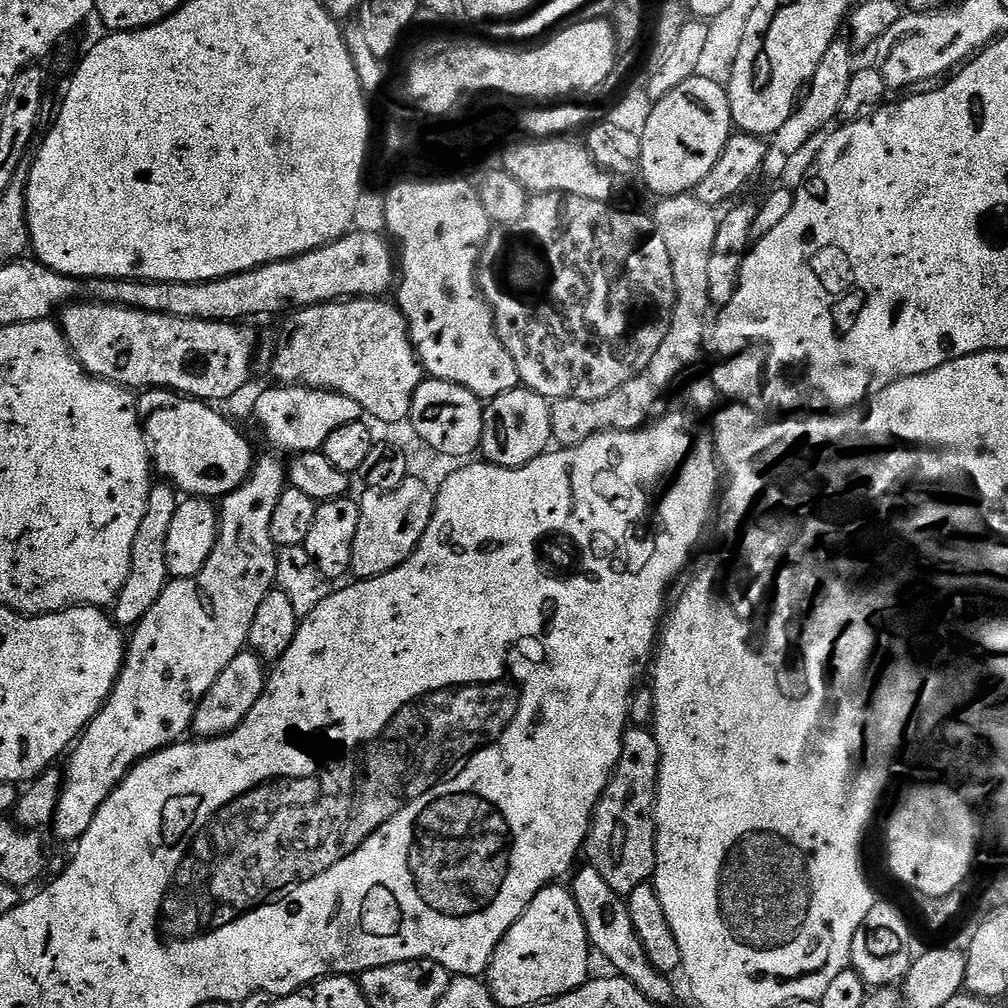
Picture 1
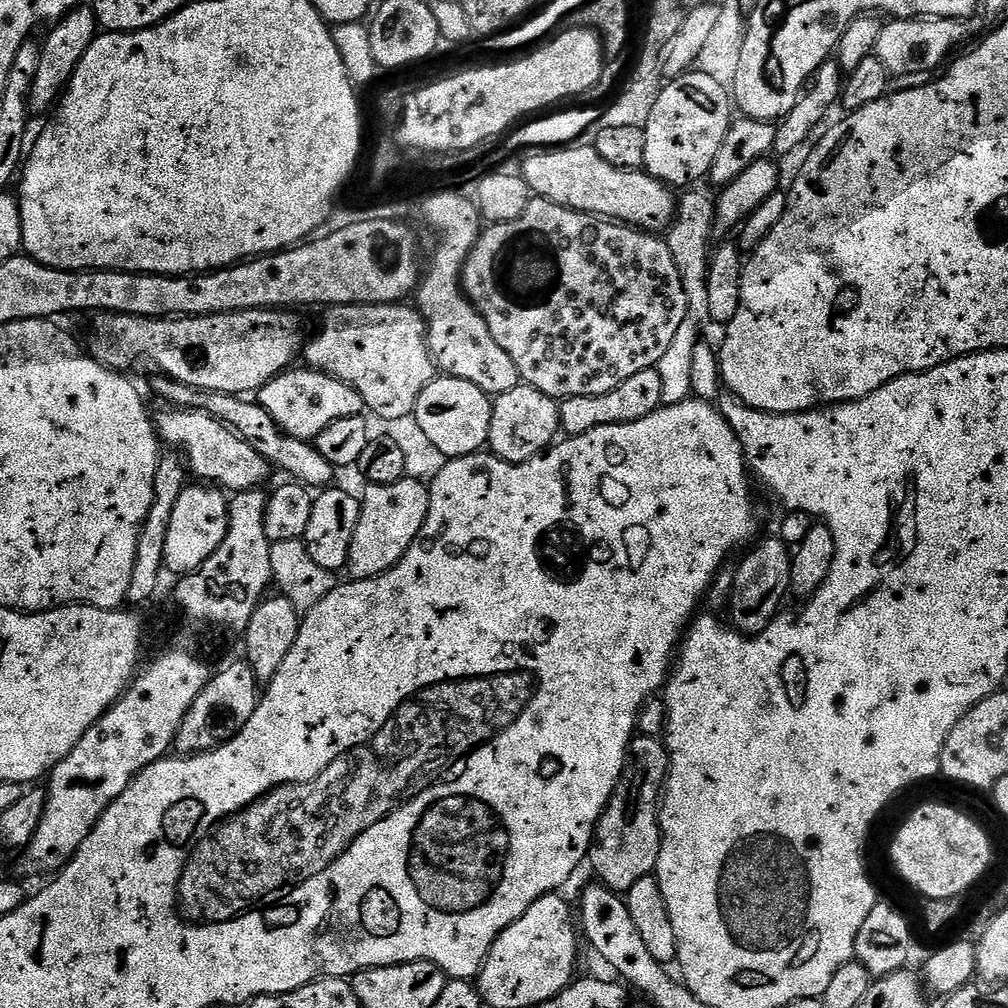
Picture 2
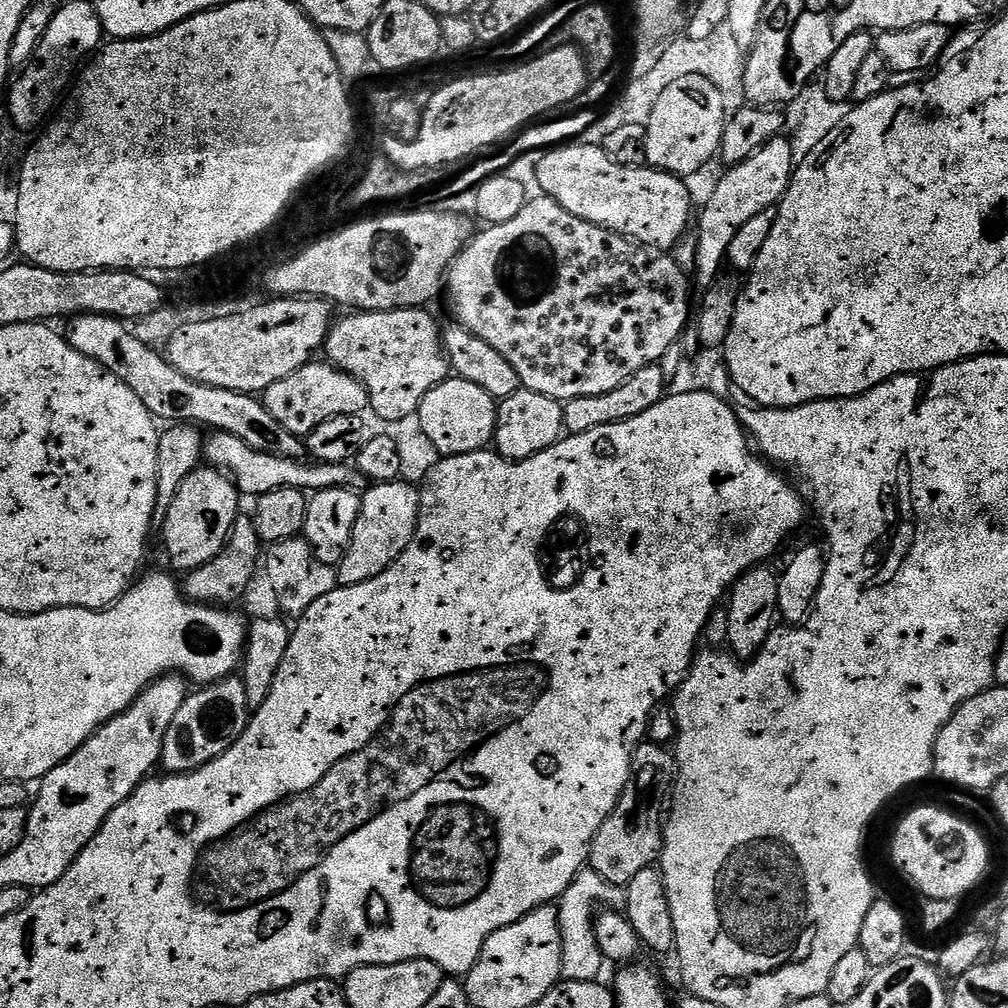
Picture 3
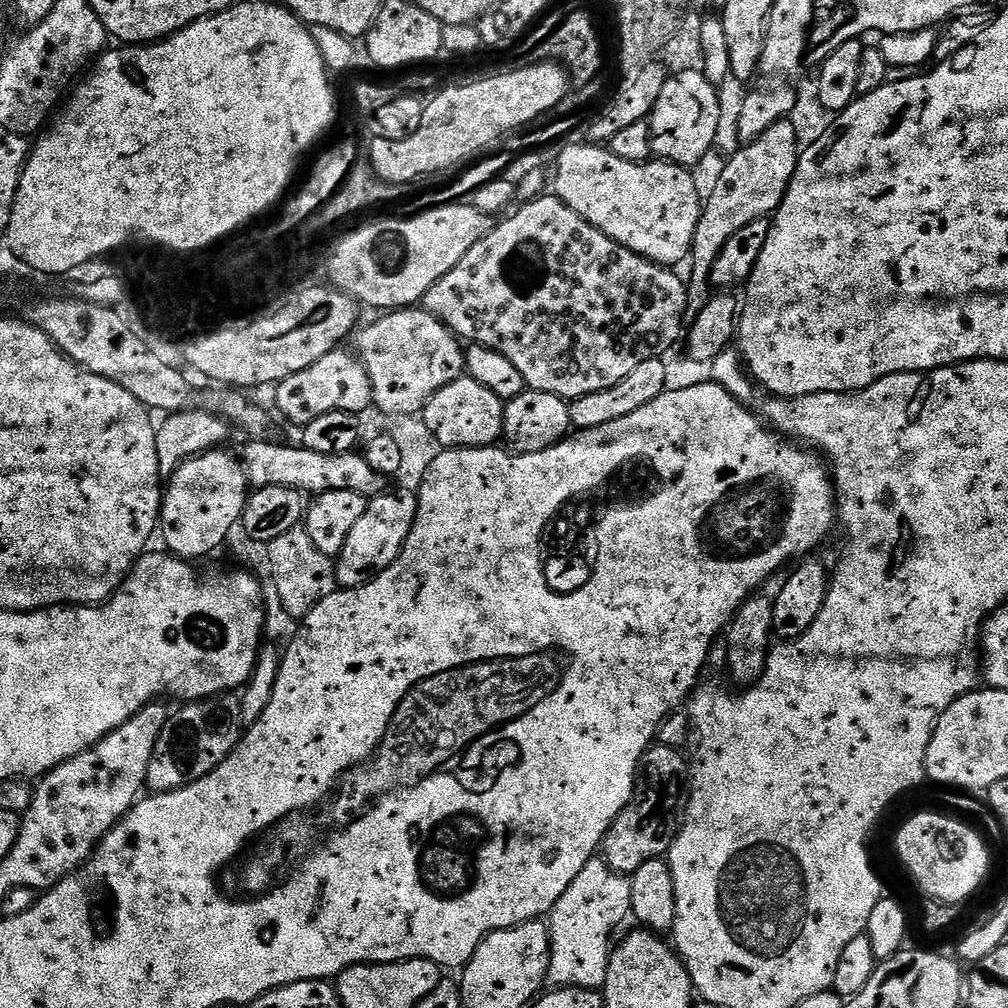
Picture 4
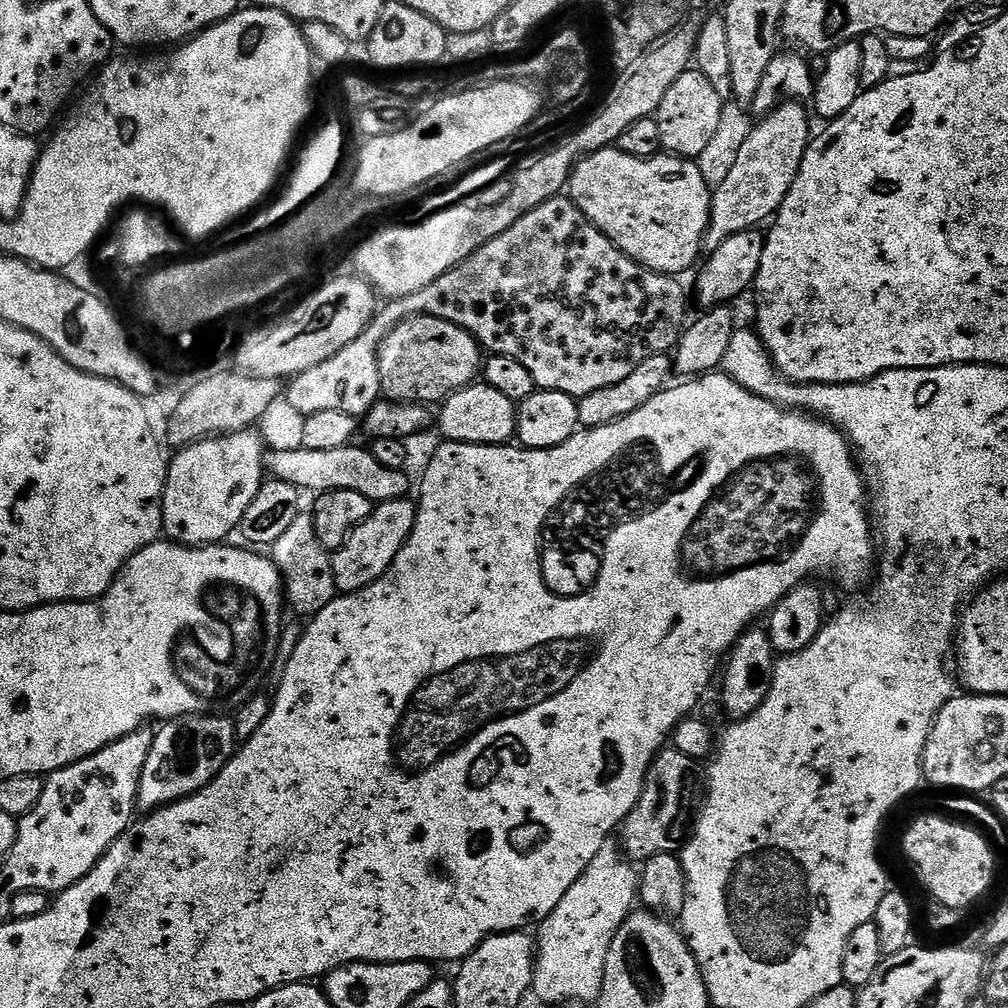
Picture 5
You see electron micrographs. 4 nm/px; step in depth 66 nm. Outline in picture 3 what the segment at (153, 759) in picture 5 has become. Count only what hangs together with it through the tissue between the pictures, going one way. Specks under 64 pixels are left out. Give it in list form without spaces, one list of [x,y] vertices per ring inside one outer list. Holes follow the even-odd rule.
[[[233,674],[215,684],[201,687],[193,696],[192,693],[185,695],[182,707],[178,709],[178,714],[174,714],[174,722],[170,722],[170,730],[166,730],[166,738],[162,742],[160,764],[163,771],[183,774],[209,764],[238,742],[248,728],[249,719],[246,686],[239,675]]]

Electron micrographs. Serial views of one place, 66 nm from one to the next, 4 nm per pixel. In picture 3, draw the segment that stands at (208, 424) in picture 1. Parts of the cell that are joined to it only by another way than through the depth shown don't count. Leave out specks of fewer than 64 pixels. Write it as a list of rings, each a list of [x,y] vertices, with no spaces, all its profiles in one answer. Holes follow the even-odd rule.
[[[213,431],[204,445],[204,456],[211,467],[232,477],[237,492],[245,497],[252,496],[251,498],[259,498],[262,494],[270,494],[270,490],[279,488],[298,488],[309,493],[320,492],[323,488],[356,488],[362,481],[361,475],[351,465],[321,464],[294,456],[259,452],[254,450],[254,446],[246,446],[242,438],[234,438],[234,434],[229,432]]]

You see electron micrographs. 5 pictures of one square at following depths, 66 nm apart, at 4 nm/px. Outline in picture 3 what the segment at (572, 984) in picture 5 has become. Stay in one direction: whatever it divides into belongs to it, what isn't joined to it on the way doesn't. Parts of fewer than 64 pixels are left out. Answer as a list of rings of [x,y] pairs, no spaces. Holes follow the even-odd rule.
[[[585,870],[577,876],[575,882],[564,891],[558,901],[560,914],[560,933],[562,934],[562,976],[566,980],[601,979],[600,971],[606,967],[606,961],[596,937],[597,909],[601,906],[620,906],[624,903],[625,889],[611,884],[599,873]]]

